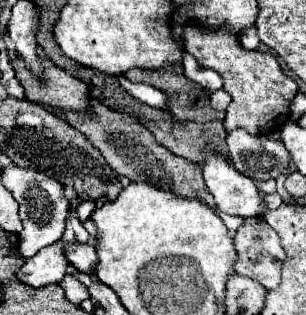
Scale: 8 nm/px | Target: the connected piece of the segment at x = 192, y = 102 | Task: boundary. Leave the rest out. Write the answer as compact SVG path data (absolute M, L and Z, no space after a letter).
M170 65L162 69L130 69L124 77L132 83L148 83L168 95L170 113L182 121L216 121L224 119L222 111L214 111L208 93L184 77L180 65Z

